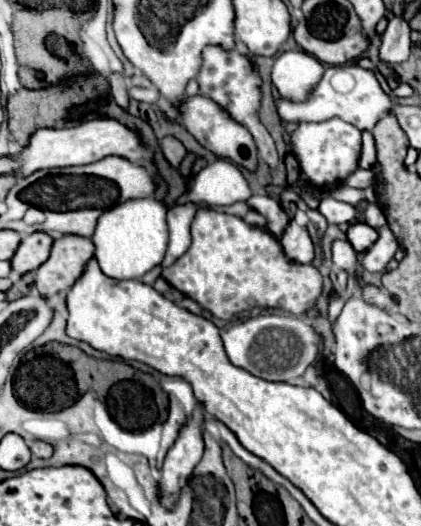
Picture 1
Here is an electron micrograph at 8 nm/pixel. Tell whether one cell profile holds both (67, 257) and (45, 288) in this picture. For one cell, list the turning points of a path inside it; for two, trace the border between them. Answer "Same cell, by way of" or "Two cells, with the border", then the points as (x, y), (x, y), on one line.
Same cell, by way of (62, 283)

